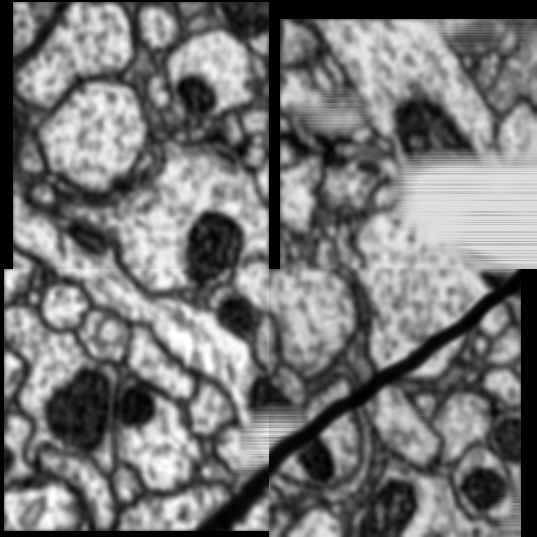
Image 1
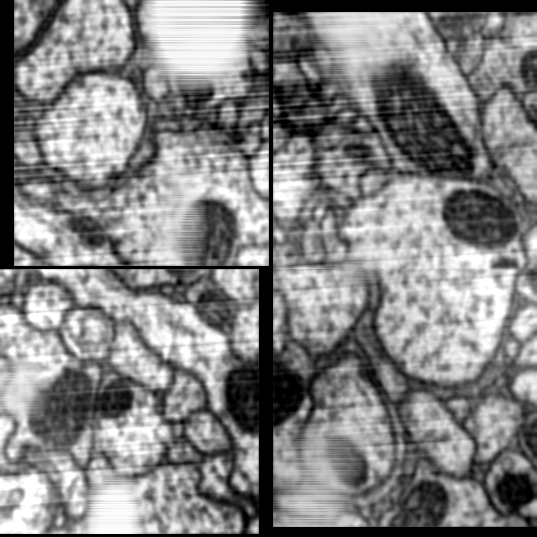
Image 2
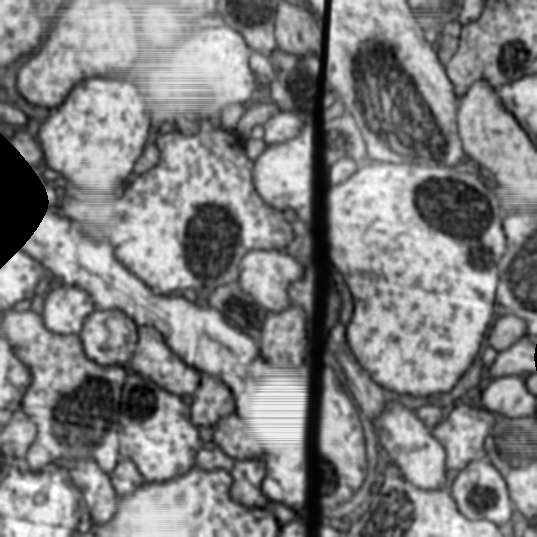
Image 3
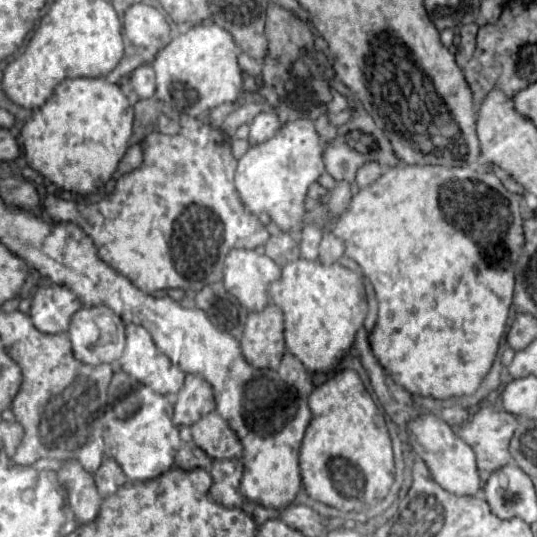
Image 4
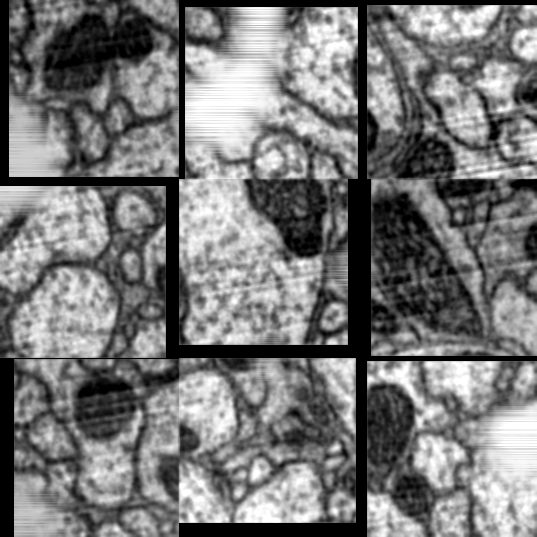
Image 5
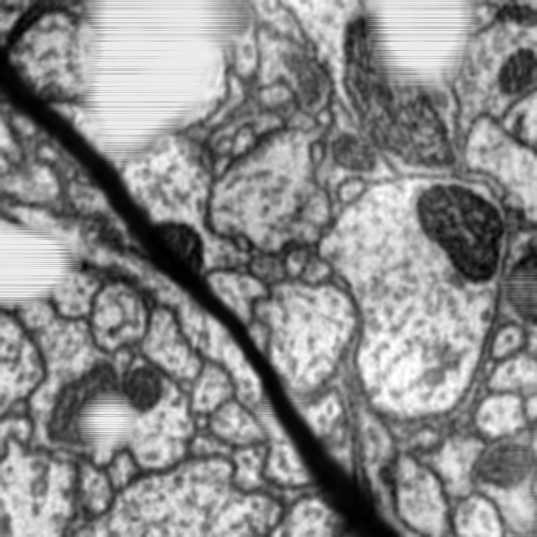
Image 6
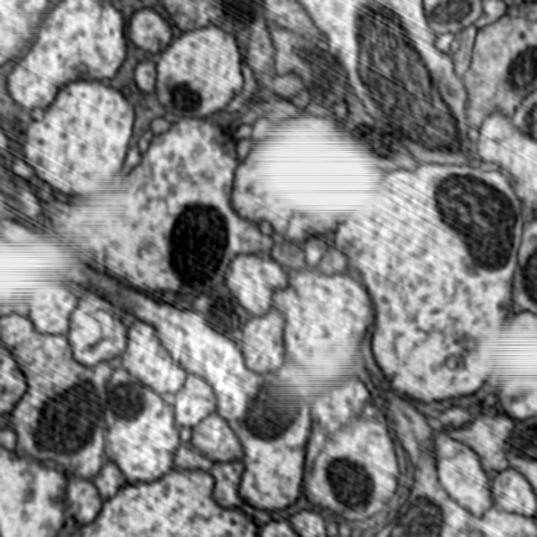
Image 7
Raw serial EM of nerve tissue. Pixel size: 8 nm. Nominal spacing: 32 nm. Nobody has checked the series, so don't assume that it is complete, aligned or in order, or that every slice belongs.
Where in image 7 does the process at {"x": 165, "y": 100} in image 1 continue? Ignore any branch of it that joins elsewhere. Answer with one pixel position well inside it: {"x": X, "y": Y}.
{"x": 145, "y": 74}

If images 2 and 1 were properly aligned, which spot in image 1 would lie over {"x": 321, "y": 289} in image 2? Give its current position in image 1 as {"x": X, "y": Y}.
{"x": 311, "y": 312}

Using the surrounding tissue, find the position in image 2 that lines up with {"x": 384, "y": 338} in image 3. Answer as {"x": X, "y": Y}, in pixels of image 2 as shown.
{"x": 410, "y": 329}

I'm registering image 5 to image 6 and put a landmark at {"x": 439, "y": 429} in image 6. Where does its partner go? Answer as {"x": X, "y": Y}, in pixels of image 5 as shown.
{"x": 476, "y": 54}

